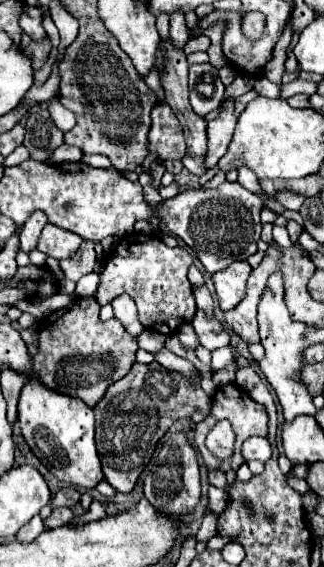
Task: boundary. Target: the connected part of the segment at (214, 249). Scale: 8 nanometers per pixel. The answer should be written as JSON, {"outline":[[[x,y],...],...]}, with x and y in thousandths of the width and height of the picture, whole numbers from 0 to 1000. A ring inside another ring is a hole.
{"outline":[[[694,319],[657,337],[559,337],[546,347],[497,354],[478,365],[478,379],[491,383],[491,393],[503,393],[534,414],[559,418],[577,436],[602,439],[614,460],[645,481],[670,481],[707,464],[762,457],[793,443],[793,425],[806,414],[806,369],[812,354],[787,340],[762,337],[738,323]]]}

